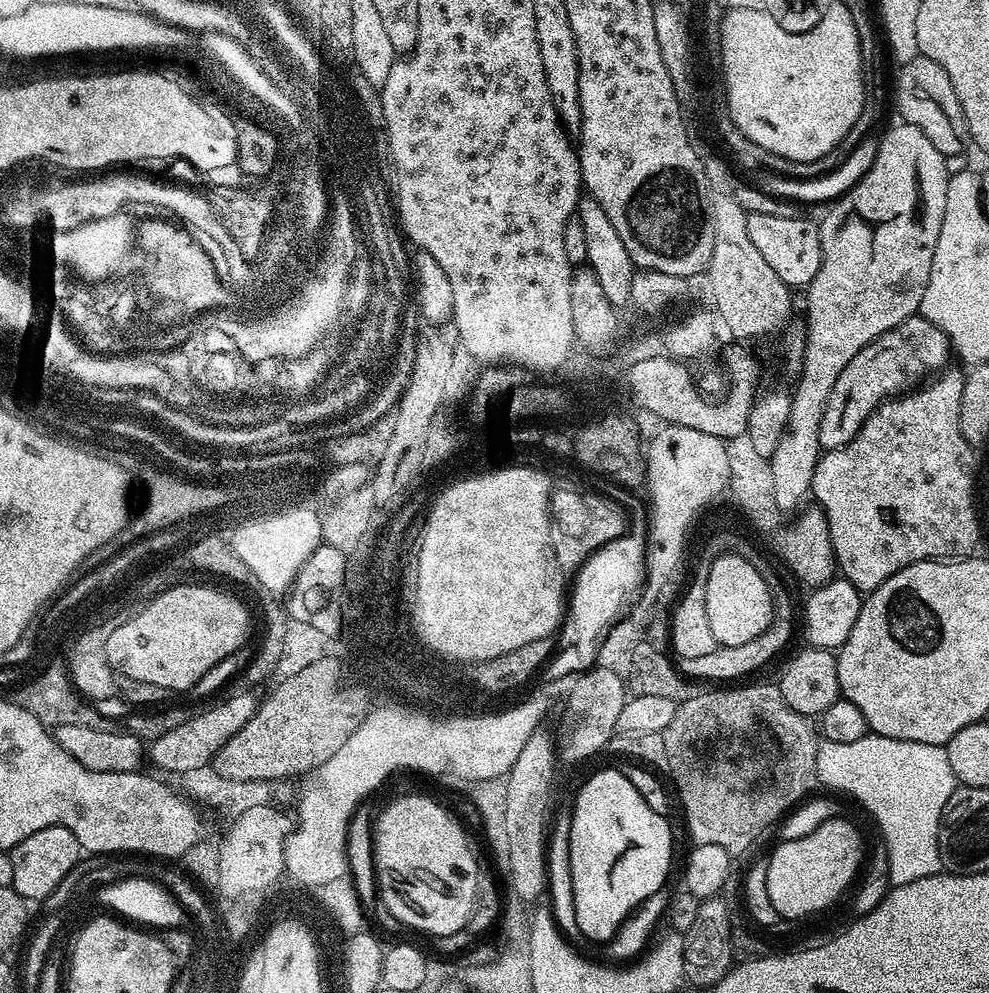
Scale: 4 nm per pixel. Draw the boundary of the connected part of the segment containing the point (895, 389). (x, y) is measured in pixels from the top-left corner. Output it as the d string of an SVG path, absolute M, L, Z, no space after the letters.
M919 314L903 320L873 344L858 350L858 354L850 358L850 366L838 374L834 390L830 390L830 398L822 414L822 426L818 426L821 449L846 446L846 442L859 434L860 427L867 422L872 411L885 400L915 389L925 378L939 373L949 363L948 352L950 356L948 335Z

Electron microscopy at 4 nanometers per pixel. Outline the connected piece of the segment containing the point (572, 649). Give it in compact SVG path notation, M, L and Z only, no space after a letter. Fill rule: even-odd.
M627 529L624 535L596 549L574 577L570 588L570 618L580 620L580 642L574 646L563 645L555 654L564 662L572 659L582 670L591 669L597 662L603 640L596 640L596 632L607 638L608 632L625 615L628 603L645 586L646 537L641 532ZM588 624L588 628L584 628Z

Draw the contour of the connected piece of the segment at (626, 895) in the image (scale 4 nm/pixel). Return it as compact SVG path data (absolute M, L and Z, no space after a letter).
M608 768L605 772L596 772L584 785L580 788L580 793L576 796L576 804L572 808L572 829L570 830L570 842L568 843L568 857L570 858L570 870L572 871L572 897L574 898L574 914L578 922L578 930L583 939L601 940L607 942L616 935L620 929L620 925L624 920L635 912L636 907L640 905L646 898L650 898L650 894L661 891L665 887L664 879L668 876L668 871L672 868L672 828L668 825L669 817L663 812L655 812L650 810L650 806L646 806L646 798L642 798L642 794L638 794L638 790L634 790L634 786L630 786L630 782L624 776L623 771Z

